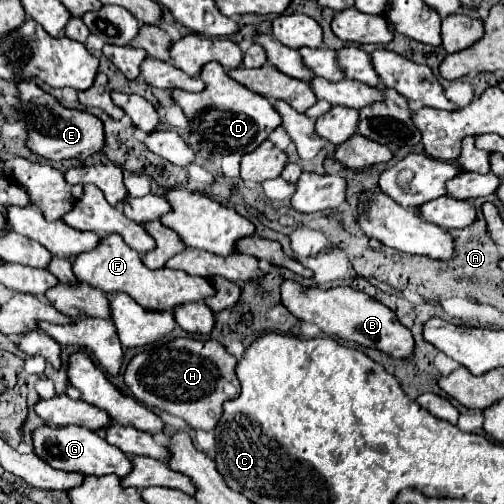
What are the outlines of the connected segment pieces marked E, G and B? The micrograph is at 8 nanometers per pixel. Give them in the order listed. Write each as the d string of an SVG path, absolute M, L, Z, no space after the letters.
M25 80L19 84L19 100L21 108L17 110L17 114L29 128L27 146L35 154L47 160L69 160L69 158L85 160L105 148L105 132L97 116L81 110L63 108L51 94L43 92L33 80L31 82Z
M43 426L37 432L33 432L33 444L35 444L35 454L43 458L47 464L51 464L53 468L81 472L87 476L117 474L119 478L125 478L133 470L131 458L125 452L121 452L117 446L111 446L99 432L93 430L85 430L77 426L65 426L65 428Z
M287 280L281 286L281 302L295 318L317 324L329 336L361 344L363 348L377 348L383 354L405 362L413 358L413 336L409 328L405 328L389 308L385 308L381 302L373 300L371 296L365 296L363 292L357 292L347 286L331 290L303 288L297 282Z

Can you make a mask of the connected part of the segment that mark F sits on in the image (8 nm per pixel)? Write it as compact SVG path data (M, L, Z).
M107 234L105 238L101 238L101 244L95 248L95 252L85 252L77 256L77 260L73 262L73 272L79 282L99 288L107 294L125 292L141 308L155 310L155 312L163 312L163 310L173 312L181 304L201 302L215 294L213 284L205 278L195 278L181 270L169 270L169 268L161 268L161 270L145 268L141 256L133 248L129 248L125 240L117 234Z

